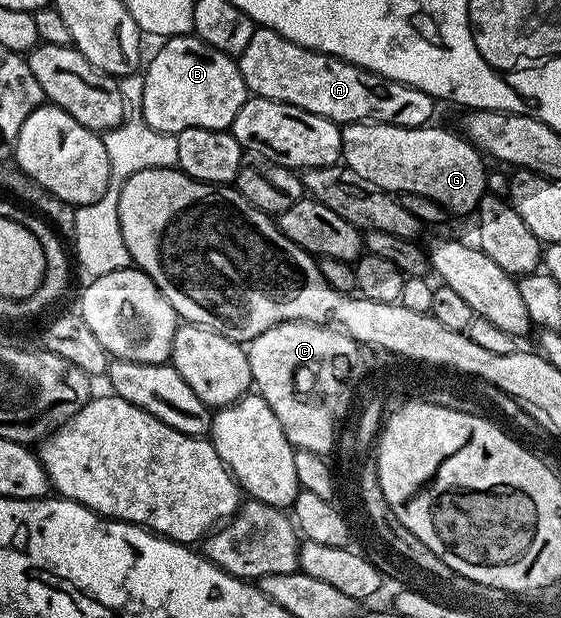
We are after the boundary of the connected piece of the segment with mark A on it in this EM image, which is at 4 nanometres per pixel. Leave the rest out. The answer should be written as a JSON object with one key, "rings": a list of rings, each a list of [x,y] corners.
{"rings":[[[256,26],[253,37],[249,37],[249,45],[245,45],[243,52],[237,56],[237,62],[239,64],[241,77],[245,81],[248,92],[250,92],[252,96],[260,95],[261,97],[272,99],[273,101],[281,101],[282,103],[288,103],[289,105],[297,105],[297,109],[305,109],[309,113],[317,113],[321,117],[331,119],[333,122],[340,125],[346,125],[348,123],[388,123],[394,127],[426,127],[432,122],[432,120],[434,120],[431,118],[435,115],[435,107],[437,107],[437,103],[436,100],[431,98],[429,93],[425,93],[421,89],[410,87],[404,83],[398,83],[392,79],[386,79],[385,76],[377,74],[376,71],[366,71],[363,67],[353,65],[344,59],[338,59],[336,55],[326,55],[320,51],[310,51],[307,47],[302,47],[293,41],[289,41],[285,37],[281,37],[281,33],[277,33],[268,27]]]}

